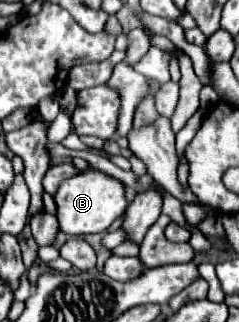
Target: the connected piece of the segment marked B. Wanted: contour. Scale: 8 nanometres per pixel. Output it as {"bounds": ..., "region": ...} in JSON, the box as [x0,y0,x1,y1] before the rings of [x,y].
{"bounds":[54,169,126,235],"region":[[[86,169],[70,179],[64,179],[54,195],[56,201],[56,219],[60,233],[66,235],[88,235],[88,233],[102,233],[106,231],[126,209],[124,199],[124,185],[102,173]]]}

